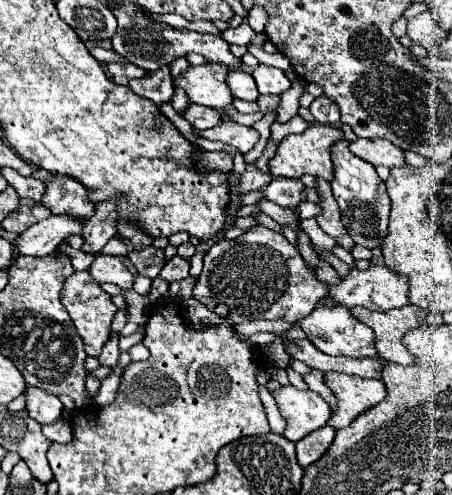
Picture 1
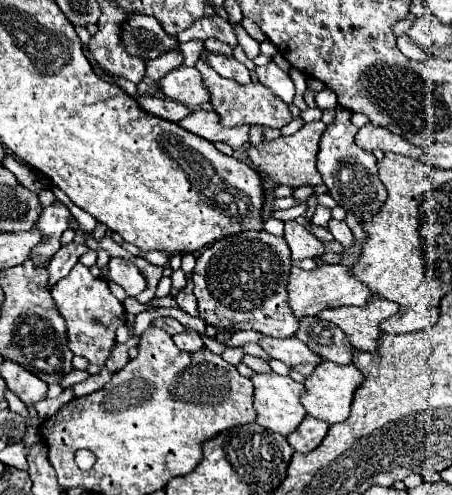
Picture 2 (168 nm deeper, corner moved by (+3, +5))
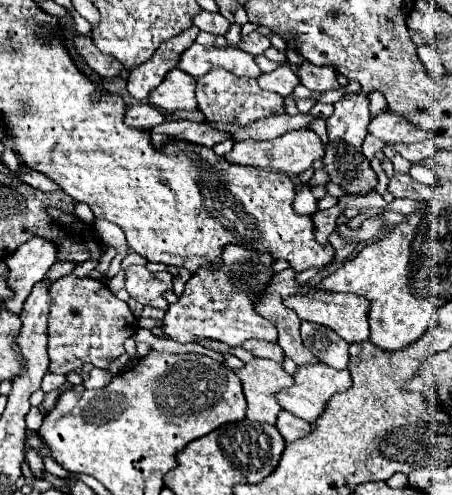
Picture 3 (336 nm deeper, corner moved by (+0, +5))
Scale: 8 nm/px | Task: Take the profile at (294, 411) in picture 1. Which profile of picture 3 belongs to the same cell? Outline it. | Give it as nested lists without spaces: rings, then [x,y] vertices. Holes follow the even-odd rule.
[[[259,358],[247,362],[243,368],[235,368],[233,372],[243,386],[247,400],[247,420],[275,424],[275,418],[281,412],[275,394],[281,388],[289,388],[293,384],[291,374],[287,374],[281,364]]]

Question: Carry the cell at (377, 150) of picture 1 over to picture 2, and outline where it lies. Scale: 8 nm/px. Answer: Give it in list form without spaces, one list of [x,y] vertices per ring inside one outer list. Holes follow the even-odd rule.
[[[366,124],[366,126],[362,126],[358,130],[358,134],[356,134],[356,146],[364,148],[366,152],[382,150],[384,154],[392,152],[392,154],[402,154],[402,156],[408,156],[408,158],[420,158],[422,156],[422,150],[416,148],[416,146],[412,146],[402,136],[392,134],[386,128],[372,126],[372,124]]]

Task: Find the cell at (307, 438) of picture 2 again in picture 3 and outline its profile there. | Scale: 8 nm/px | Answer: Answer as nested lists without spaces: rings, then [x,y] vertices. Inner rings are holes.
[[[281,410],[279,412],[275,426],[277,426],[279,434],[283,434],[283,440],[285,442],[295,442],[295,440],[299,440],[299,438],[303,438],[305,434],[311,432],[309,422],[301,420],[301,418],[293,416],[293,414],[289,414],[287,410]]]

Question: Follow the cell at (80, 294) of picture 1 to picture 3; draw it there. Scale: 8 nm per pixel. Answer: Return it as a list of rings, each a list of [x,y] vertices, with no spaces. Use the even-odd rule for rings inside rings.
[[[67,274],[51,284],[49,308],[49,372],[69,374],[83,364],[107,368],[109,362],[125,354],[123,342],[137,332],[137,318],[131,314],[127,302],[121,302],[113,292],[93,278],[75,278]]]

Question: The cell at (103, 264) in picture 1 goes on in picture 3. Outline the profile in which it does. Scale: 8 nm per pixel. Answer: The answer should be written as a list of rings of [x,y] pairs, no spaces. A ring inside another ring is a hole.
[[[129,266],[129,270],[125,270],[125,274],[127,274],[125,288],[131,298],[141,302],[143,306],[161,308],[161,310],[169,308],[163,292],[173,286],[173,282],[171,282],[173,276],[167,270],[149,272],[145,266]]]

